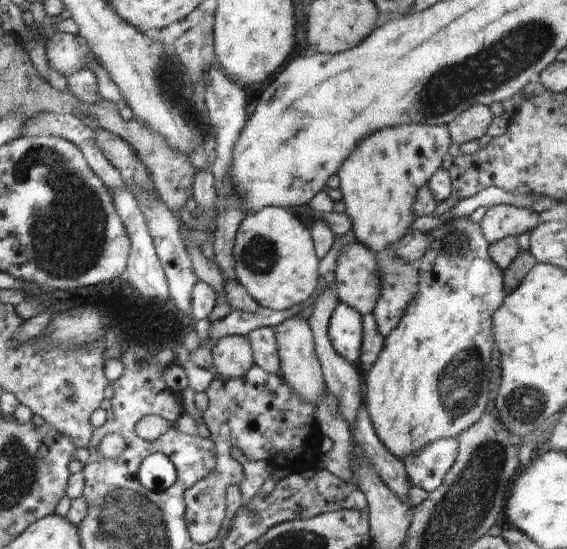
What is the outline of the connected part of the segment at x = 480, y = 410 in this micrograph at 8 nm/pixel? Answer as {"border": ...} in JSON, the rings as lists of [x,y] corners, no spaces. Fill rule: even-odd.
{"border":[[[470,217],[455,218],[442,223],[438,228],[432,229],[428,234],[430,239],[429,247],[424,256],[418,260],[414,266],[419,272],[419,288],[416,296],[406,307],[405,313],[401,316],[400,322],[396,328],[385,338],[382,352],[374,363],[374,368],[368,374],[366,380],[366,408],[369,412],[373,427],[378,438],[384,446],[394,455],[403,461],[406,457],[412,456],[425,446],[436,442],[438,439],[456,439],[457,436],[467,428],[470,428],[483,414],[488,406],[488,402],[493,397],[490,390],[490,358],[495,354],[495,342],[493,340],[493,318],[492,315],[500,308],[507,295],[504,286],[503,272],[496,266],[496,263],[489,255],[489,242],[486,240],[481,226],[478,223],[470,221]]]}

